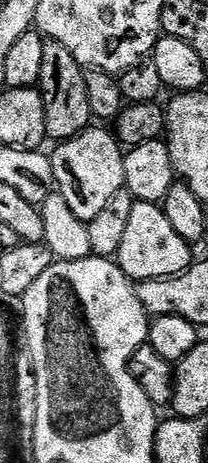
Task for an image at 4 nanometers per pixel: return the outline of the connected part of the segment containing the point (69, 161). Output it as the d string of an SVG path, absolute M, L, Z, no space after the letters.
M91 125L76 137L61 140L55 146L58 148L50 155L57 194L68 201L72 213L76 213L76 217L83 219L86 224L92 221L92 217L96 217L96 213L100 213L100 209L104 209L104 205L108 205L115 193L124 190L126 185L124 148L113 130L106 128L105 131L102 127L105 126Z

